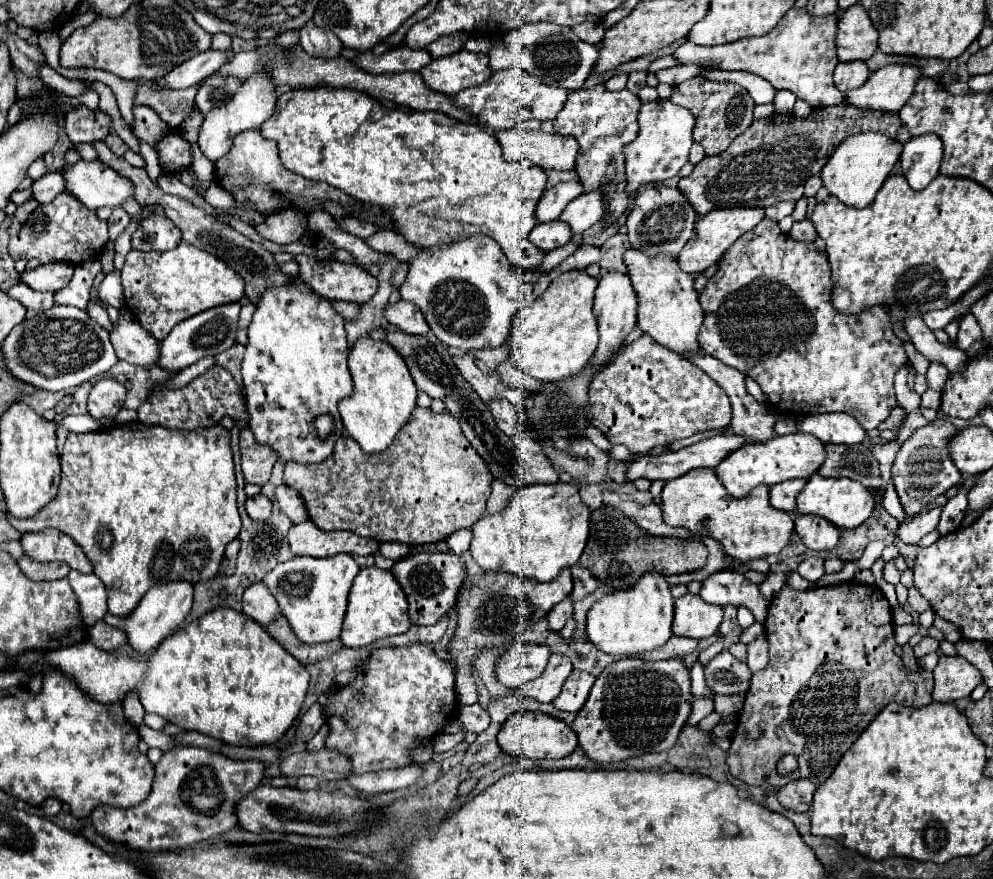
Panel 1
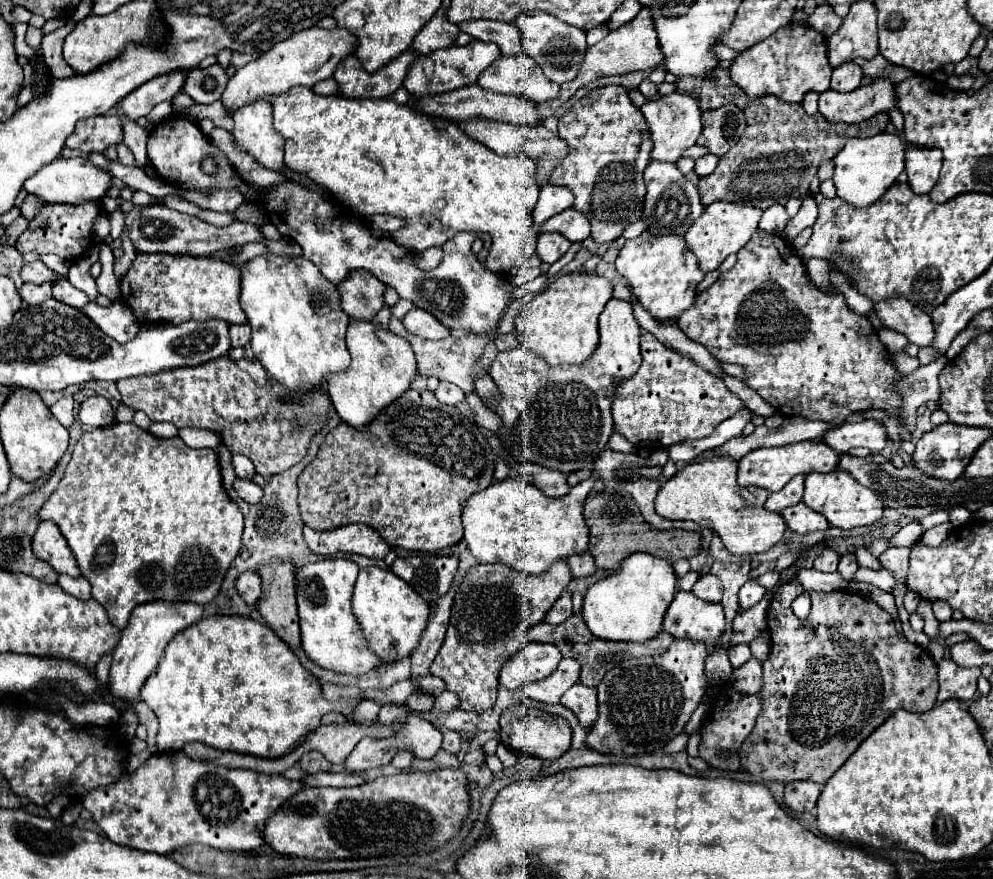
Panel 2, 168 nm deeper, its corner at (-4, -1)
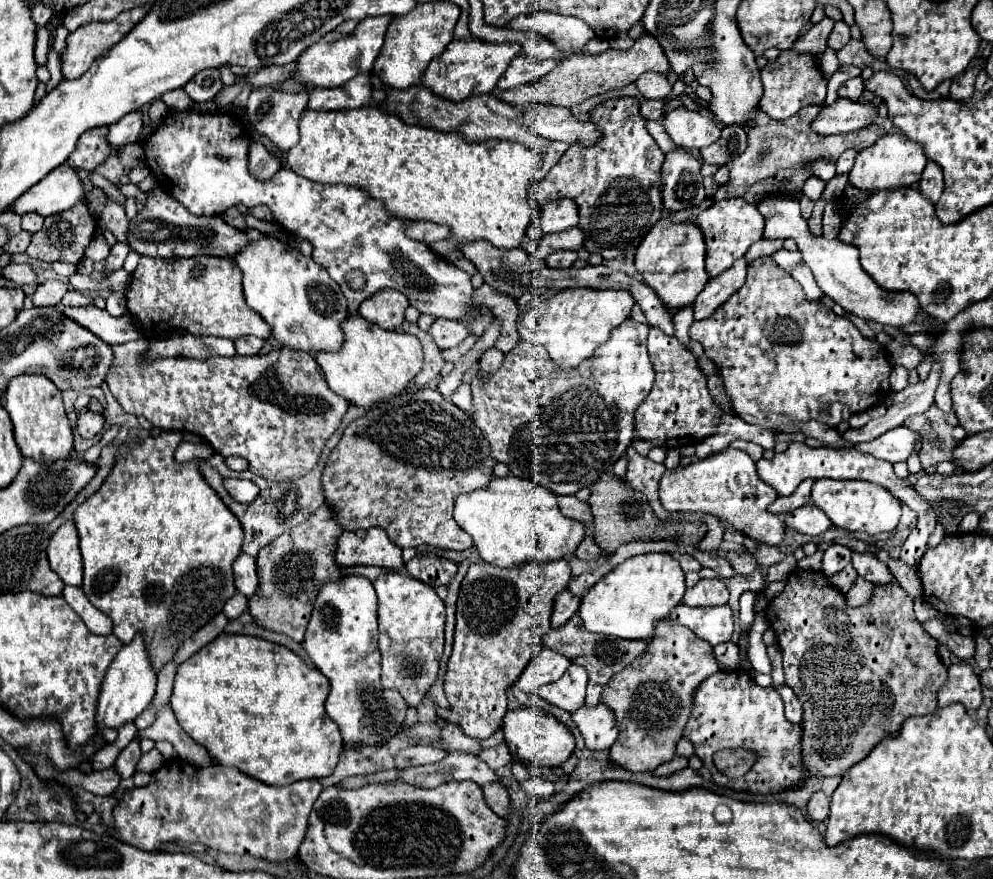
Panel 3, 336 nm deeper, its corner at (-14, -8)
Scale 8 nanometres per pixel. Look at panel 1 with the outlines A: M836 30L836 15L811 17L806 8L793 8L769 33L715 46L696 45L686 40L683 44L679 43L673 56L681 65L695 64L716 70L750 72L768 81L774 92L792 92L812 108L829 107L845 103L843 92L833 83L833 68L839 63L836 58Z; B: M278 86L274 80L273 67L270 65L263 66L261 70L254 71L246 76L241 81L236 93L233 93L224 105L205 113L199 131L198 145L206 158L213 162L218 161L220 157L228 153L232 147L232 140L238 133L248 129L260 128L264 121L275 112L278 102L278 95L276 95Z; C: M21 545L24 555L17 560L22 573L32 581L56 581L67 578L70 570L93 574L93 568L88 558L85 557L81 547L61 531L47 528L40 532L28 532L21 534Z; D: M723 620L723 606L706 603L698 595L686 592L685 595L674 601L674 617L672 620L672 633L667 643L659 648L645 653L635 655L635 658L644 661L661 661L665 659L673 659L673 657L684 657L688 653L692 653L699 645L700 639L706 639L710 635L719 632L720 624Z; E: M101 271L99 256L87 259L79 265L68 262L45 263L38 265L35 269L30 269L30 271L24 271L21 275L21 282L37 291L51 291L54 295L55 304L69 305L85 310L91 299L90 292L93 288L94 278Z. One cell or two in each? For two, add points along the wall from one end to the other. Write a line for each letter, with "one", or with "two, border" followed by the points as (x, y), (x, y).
A: one
B: one
C: two, border (24, 554), (43, 562), (60, 560), (71, 569)
D: two, border (673, 635), (687, 636), (698, 640)
E: two, border (75, 265), (67, 283), (52, 293)

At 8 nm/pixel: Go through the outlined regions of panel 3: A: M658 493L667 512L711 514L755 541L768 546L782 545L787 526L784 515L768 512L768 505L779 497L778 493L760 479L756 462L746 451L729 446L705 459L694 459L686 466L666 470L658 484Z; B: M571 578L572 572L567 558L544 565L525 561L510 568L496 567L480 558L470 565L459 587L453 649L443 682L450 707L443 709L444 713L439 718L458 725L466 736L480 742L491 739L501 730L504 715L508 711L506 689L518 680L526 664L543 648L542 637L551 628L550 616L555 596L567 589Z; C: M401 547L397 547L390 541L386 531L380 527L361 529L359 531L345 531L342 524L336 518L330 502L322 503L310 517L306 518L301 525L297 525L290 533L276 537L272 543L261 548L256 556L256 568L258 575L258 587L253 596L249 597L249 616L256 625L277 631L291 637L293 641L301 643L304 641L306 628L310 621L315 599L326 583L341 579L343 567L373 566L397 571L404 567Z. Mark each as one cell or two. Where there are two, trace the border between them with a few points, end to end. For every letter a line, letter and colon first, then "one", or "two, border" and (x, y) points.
A: one
B: one
C: two, border (343, 530), (336, 541), (334, 554), (335, 561), (341, 567)

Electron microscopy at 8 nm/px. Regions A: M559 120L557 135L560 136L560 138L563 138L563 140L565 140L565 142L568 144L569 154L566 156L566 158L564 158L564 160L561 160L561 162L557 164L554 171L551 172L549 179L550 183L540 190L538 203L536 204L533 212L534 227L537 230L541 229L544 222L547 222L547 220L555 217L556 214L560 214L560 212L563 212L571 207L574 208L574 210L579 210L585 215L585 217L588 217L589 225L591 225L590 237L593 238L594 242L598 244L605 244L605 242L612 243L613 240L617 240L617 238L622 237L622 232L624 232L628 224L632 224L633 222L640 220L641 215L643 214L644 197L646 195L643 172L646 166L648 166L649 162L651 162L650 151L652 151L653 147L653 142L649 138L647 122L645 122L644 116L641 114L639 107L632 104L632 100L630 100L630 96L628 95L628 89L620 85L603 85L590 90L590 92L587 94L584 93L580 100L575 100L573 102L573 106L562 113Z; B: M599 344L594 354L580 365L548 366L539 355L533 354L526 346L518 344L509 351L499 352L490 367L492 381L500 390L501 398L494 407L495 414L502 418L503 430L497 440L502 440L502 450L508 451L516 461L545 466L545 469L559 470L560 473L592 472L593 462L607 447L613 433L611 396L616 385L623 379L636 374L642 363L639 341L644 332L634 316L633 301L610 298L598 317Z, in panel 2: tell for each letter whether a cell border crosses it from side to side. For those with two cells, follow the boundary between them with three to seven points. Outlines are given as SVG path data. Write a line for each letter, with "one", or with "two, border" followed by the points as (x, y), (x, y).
A: two, border (550, 183), (563, 185), (571, 192), (574, 196), (571, 206)
B: one

